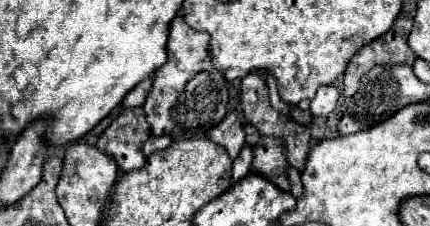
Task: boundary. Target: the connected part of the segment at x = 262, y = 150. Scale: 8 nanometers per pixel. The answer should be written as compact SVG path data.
M261 137L259 143L253 147L253 161L251 173L259 173L277 185L281 191L289 191L287 181L287 151L281 139L275 137Z

